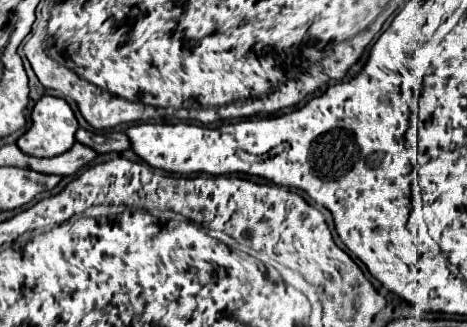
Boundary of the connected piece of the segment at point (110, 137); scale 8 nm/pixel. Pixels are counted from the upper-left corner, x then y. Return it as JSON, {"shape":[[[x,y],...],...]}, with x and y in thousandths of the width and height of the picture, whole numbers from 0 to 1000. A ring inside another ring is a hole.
{"shape":[[[167,391],[163,428],[171,440],[184,440],[210,471],[231,471],[231,465],[266,465],[274,459],[274,428],[270,410],[261,404],[188,404],[180,391]]]}

